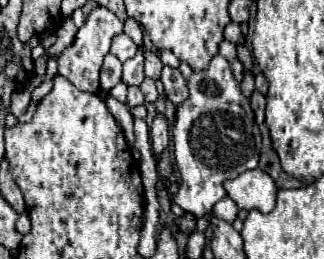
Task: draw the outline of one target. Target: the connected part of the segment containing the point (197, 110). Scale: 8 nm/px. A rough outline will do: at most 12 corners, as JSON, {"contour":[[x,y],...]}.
{"contour":[[230,63],[192,71],[172,127],[200,219],[258,167],[262,137]]}

